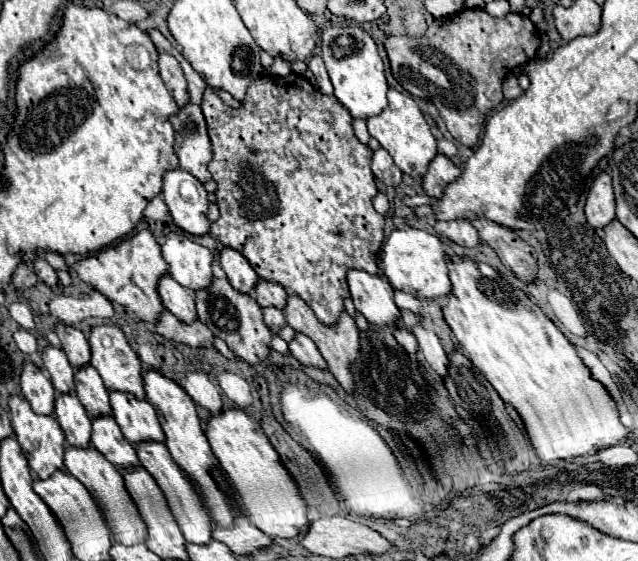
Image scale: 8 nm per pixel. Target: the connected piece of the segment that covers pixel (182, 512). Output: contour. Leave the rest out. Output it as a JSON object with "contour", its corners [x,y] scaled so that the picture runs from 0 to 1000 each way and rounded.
{"contour":[[[223,784],[223,788],[210,791],[210,799],[213,799],[213,809],[219,816],[219,827],[238,845],[238,852],[245,856],[245,863],[257,877],[257,884],[263,891],[263,902],[266,902],[266,909],[270,909],[270,916],[273,916],[273,923],[276,923],[276,930],[279,930],[279,938],[285,945],[285,955],[295,966],[323,970],[332,959],[332,927],[329,927],[329,916],[320,906],[317,888],[310,884],[310,877],[301,870],[301,859],[295,856],[295,848],[266,816],[263,799],[254,788],[241,788],[241,784]]]}

